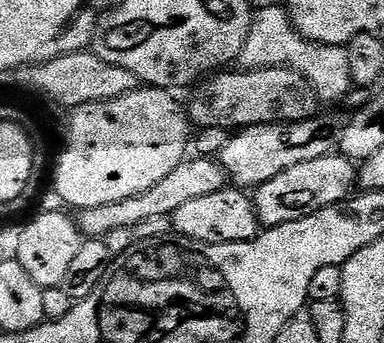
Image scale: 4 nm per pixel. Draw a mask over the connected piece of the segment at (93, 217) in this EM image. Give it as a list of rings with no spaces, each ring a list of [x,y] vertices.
[[[188,157],[177,165],[174,173],[170,173],[170,177],[162,177],[158,185],[146,189],[146,193],[138,197],[126,197],[126,201],[114,201],[110,205],[79,208],[74,215],[76,228],[81,236],[90,239],[103,239],[104,236],[114,233],[114,229],[132,231],[134,227],[141,225],[142,221],[151,220],[154,217],[171,217],[180,206],[195,201],[197,197],[206,197],[209,193],[223,191],[229,183],[227,171],[215,158]]]

